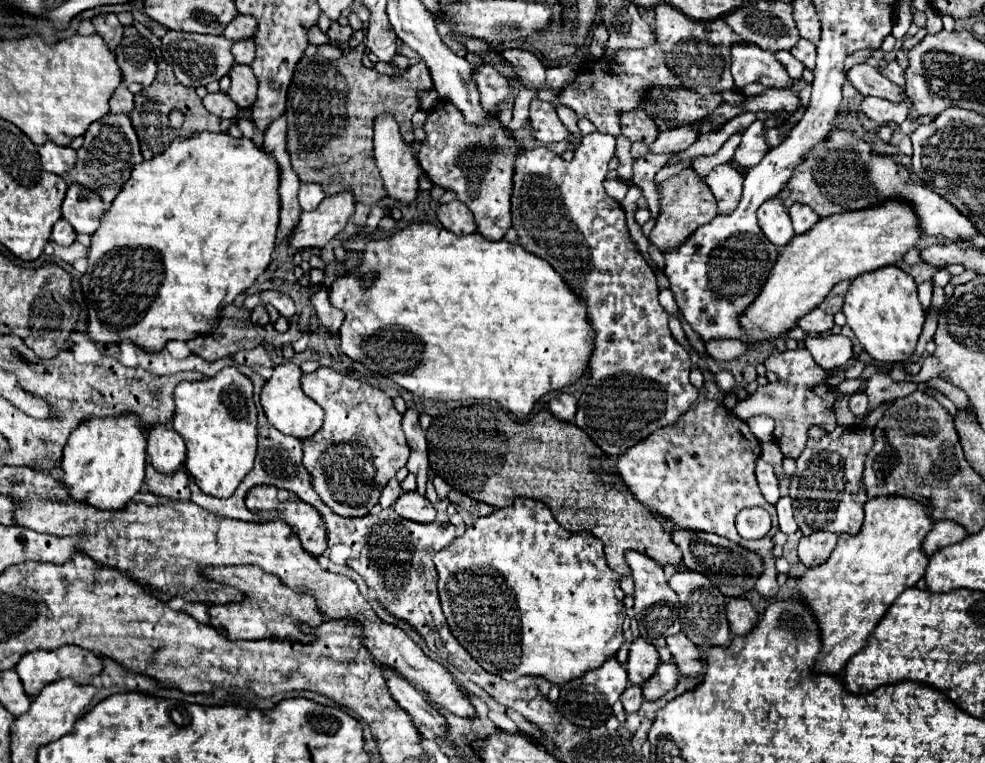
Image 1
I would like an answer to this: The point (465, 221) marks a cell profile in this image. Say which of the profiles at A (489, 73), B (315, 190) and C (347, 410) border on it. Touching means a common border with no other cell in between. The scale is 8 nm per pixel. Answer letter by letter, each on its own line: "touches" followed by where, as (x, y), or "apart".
A: touches (470, 211)
B: apart
C: apart

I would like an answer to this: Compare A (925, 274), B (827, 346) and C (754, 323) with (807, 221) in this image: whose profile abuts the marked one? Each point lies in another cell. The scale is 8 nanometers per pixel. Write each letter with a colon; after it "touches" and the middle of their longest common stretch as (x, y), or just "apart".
A: apart
B: apart
C: touches (810, 228)

